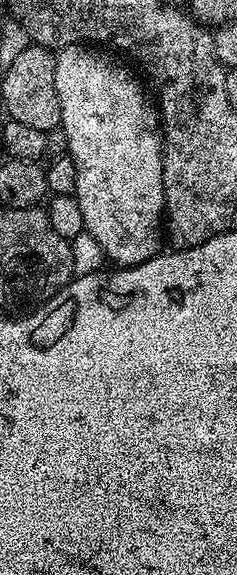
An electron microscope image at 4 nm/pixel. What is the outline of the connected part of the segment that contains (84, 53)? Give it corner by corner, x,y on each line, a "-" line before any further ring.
71,44
55,52
55,81
61,102
61,127
67,139
67,152
77,170
74,198
81,206
85,231
101,242
101,250
105,250
112,265
130,266
159,255
159,239
165,236
161,117
149,96
147,101
134,74
99,52
102,51
83,44

